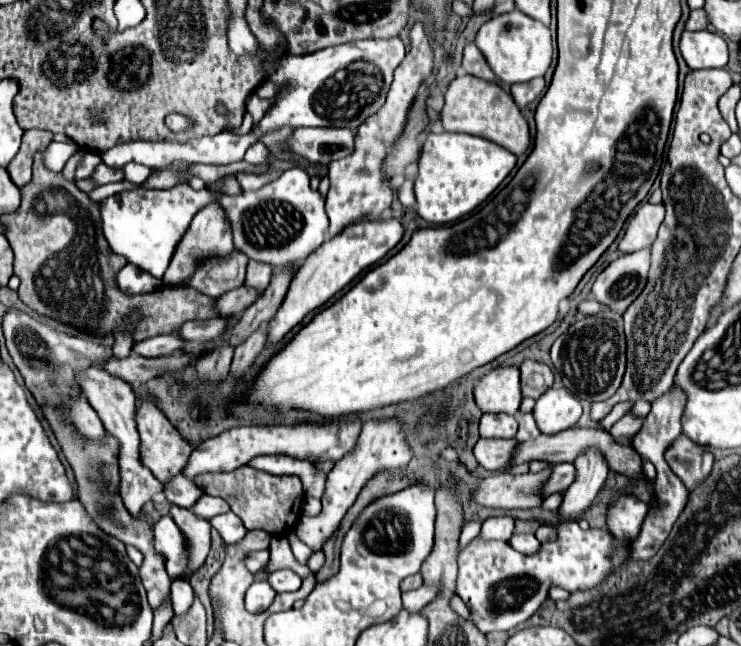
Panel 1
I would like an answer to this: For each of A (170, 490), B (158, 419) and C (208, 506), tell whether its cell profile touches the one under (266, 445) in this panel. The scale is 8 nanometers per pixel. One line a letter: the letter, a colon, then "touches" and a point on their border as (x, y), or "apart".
A: touches (186, 477)
B: touches (187, 461)
C: apart

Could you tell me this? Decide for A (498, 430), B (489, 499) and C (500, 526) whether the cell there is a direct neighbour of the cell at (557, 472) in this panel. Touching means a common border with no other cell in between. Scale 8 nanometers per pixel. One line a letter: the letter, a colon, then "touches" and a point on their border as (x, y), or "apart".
A: apart
B: touches (542, 481)
C: apart

